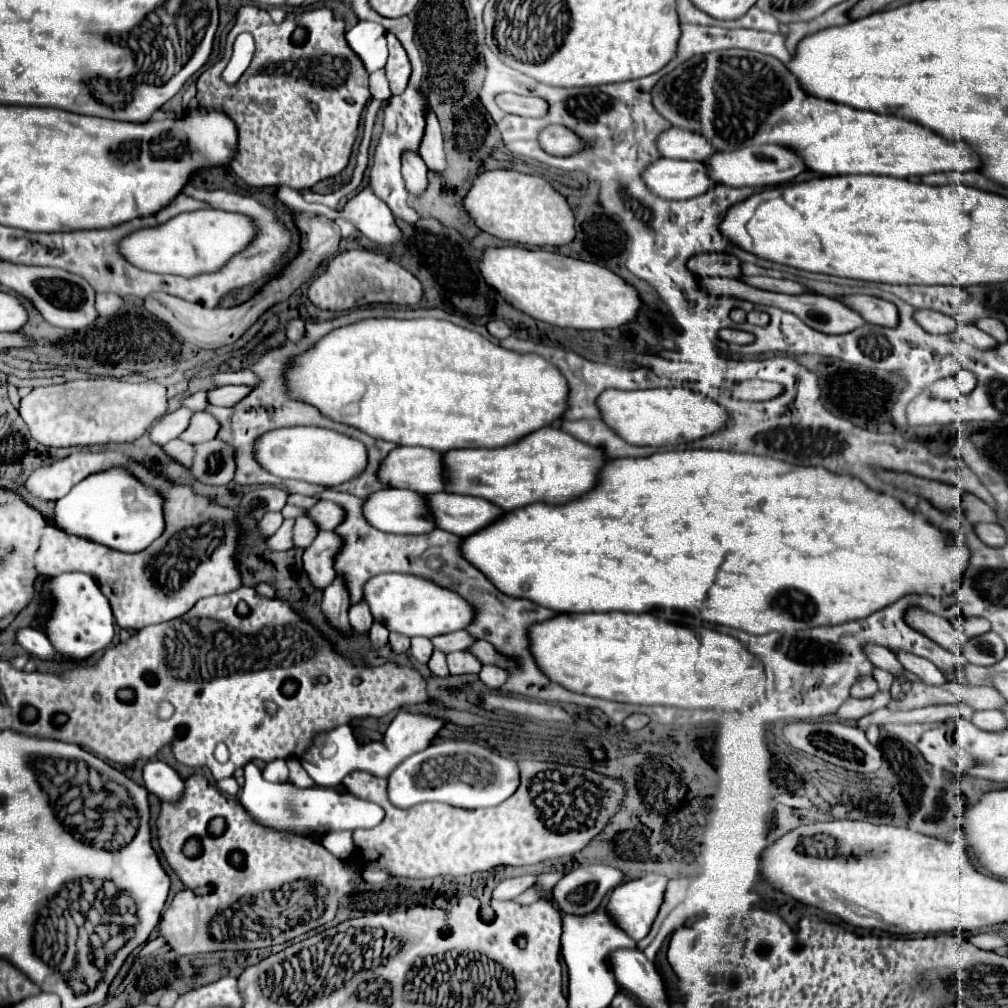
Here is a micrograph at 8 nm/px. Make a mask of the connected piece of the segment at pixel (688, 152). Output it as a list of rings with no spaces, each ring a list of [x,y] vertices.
[[[670,128],[660,134],[658,150],[664,158],[678,160],[708,160],[714,154],[714,148],[702,140],[696,132],[686,132],[684,128]]]

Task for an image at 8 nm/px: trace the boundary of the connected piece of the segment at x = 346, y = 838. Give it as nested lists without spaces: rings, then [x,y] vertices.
[[[336,830],[322,836],[322,844],[338,858],[350,858],[356,852],[356,844],[352,842],[350,830]]]

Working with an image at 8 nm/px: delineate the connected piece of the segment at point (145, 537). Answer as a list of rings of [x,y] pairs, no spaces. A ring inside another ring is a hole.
[[[112,466],[86,476],[60,498],[54,510],[54,524],[66,534],[98,542],[118,552],[142,552],[158,540],[166,528],[164,496],[138,480],[128,468]]]

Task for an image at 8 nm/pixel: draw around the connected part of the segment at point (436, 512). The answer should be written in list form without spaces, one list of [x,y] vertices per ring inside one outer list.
[[[438,492],[426,498],[430,502],[436,526],[464,538],[490,526],[504,514],[504,510],[496,504],[476,496]]]

